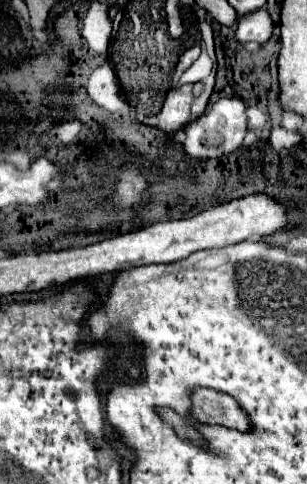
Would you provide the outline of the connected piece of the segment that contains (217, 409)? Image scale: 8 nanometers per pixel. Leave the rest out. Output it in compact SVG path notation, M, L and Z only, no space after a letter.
M193 386L189 398L191 398L189 414L197 422L207 426L225 426L229 430L241 432L253 430L249 414L229 394L205 386Z

